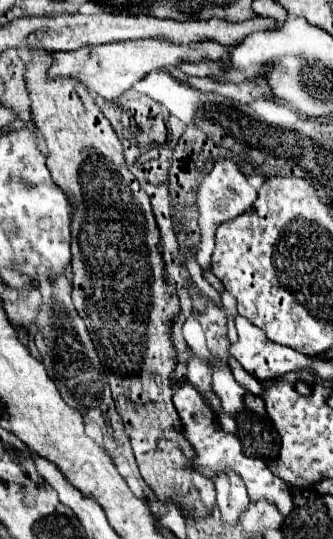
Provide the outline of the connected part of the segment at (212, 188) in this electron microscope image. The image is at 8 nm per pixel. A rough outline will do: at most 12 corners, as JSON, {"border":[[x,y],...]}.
{"border":[[233,159],[197,191],[197,261],[209,269],[217,225],[245,213],[257,191]]}

